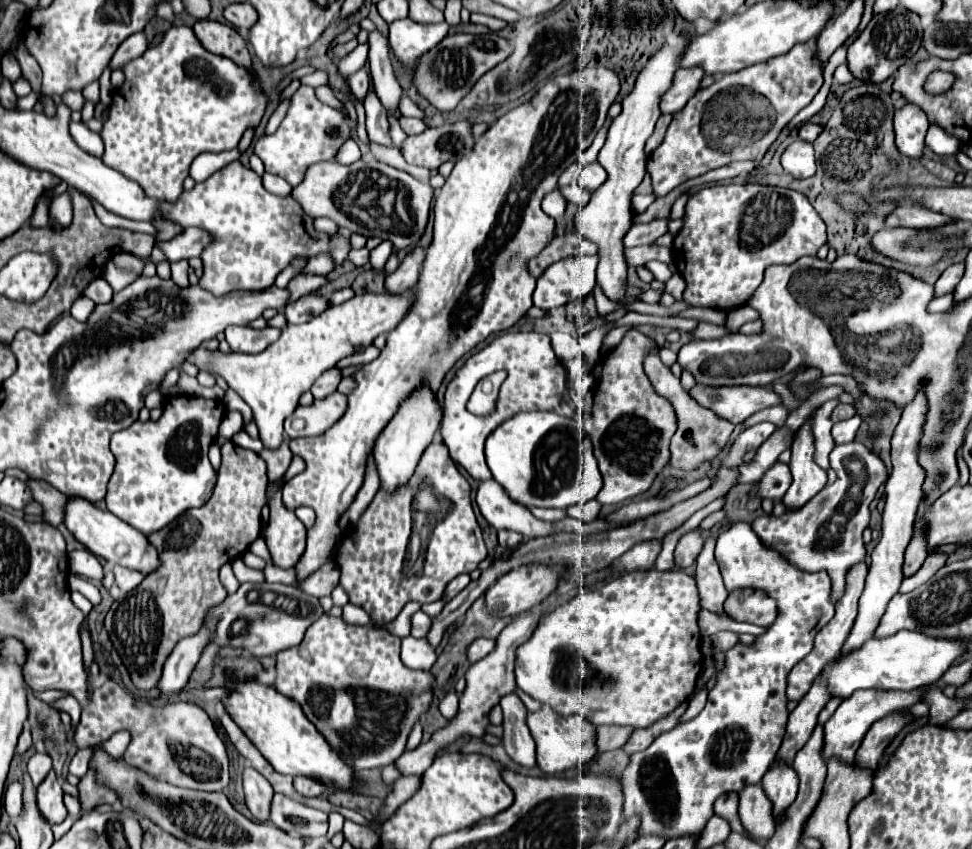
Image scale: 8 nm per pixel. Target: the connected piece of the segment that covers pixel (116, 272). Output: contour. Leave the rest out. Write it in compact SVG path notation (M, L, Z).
M109 259L109 263L105 265L105 271L103 271L103 279L113 287L113 291L121 291L125 289L129 283L133 283L137 279L137 275L133 272L127 272L117 269L113 265L113 259Z

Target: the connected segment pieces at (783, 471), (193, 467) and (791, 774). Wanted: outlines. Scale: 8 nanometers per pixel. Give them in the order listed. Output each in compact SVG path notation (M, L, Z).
M777 461L759 481L759 485L755 487L753 495L759 497L767 497L767 499L781 499L785 495L785 491L789 489L791 483L791 473L789 467L781 461Z
M173 395L165 401L163 415L159 421L147 421L147 423L133 423L131 427L117 431L111 437L111 453L115 455L115 471L109 481L107 489L107 509L117 515L121 521L129 523L137 531L149 535L153 531L163 529L167 523L171 523L177 515L191 507L201 507L209 495L213 493L213 487L217 483L217 473L209 463L207 451L213 439L219 433L219 425L225 415L225 403L217 399L203 399L193 395Z
M775 763L765 773L761 787L769 795L769 801L773 805L773 817L785 811L797 797L797 787L799 787L797 781L799 781L797 773L793 771L791 765L785 765L785 763Z

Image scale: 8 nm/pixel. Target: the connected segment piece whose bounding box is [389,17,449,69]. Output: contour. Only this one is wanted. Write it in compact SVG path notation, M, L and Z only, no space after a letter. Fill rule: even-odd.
M409 17L393 21L389 25L389 41L405 69L413 69L417 59L435 47L449 31L445 21L441 23L415 23Z

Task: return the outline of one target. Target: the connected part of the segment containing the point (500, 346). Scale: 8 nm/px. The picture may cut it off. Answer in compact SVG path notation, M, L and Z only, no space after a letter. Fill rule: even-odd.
M513 331L513 333L503 333L495 337L487 347L481 351L473 353L463 367L457 369L455 377L447 385L445 391L445 411L443 411L443 423L441 423L441 435L445 445L449 447L449 453L455 463L459 463L473 479L477 481L489 481L491 471L485 463L485 453L483 453L483 443L489 433L493 433L503 421L511 419L513 415L521 411L551 411L561 403L561 399L567 393L567 371L565 365L557 359L557 355L551 349L549 335L543 333L525 333L525 331ZM505 369L509 375L501 385L499 399L497 399L497 409L489 417L475 417L473 413L467 411L467 401L475 389L475 385L495 373Z

